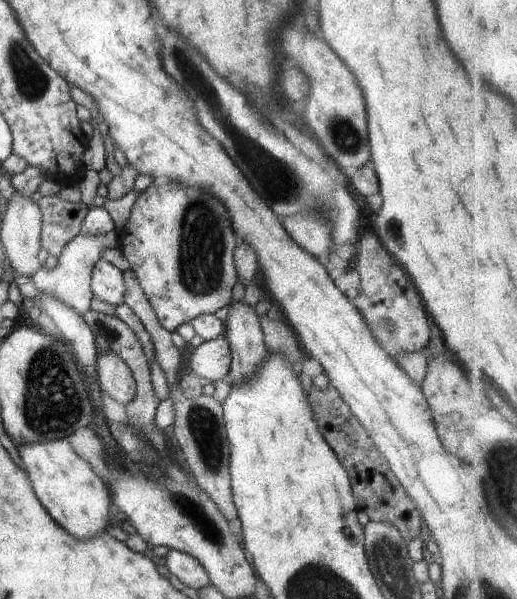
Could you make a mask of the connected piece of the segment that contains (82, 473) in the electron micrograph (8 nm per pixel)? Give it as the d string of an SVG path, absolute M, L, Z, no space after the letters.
M68 439L38 444L21 443L17 448L36 498L54 522L76 540L90 540L106 532L111 502L107 484L96 476L91 464L72 450Z

